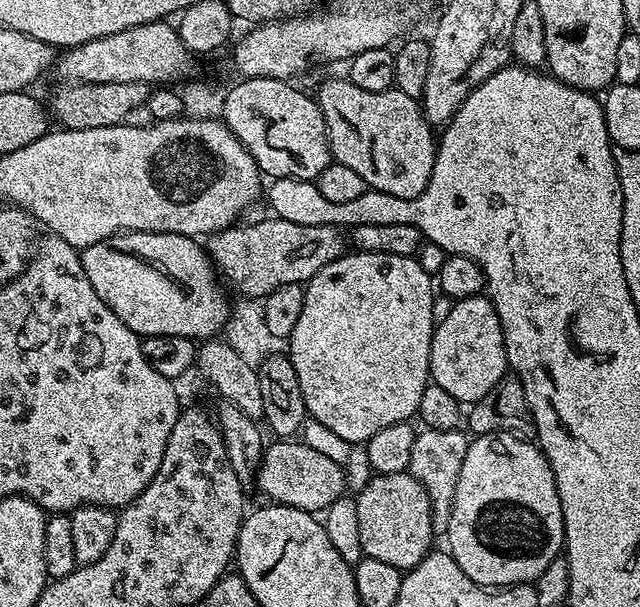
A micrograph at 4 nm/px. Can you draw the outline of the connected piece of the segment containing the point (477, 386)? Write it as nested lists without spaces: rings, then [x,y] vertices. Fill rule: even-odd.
[[[486,295],[470,296],[454,301],[447,313],[442,313],[431,335],[431,374],[430,379],[437,387],[443,388],[460,405],[475,404],[497,382],[508,375],[507,351],[501,318],[497,318],[495,304]]]

